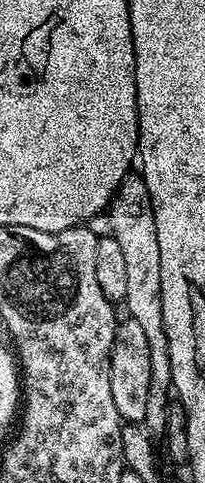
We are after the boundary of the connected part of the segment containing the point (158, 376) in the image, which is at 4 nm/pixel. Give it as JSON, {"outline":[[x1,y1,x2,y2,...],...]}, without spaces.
{"outline":[[132,171,120,183,108,206,110,217,109,236,120,243,126,261,128,295,125,301,131,312,130,319,140,323,148,339,151,355,151,391,148,395,147,413,144,424,151,434,166,432,167,406,172,400,172,367,168,353,168,339,164,331,164,311,160,307,160,242,156,239,156,223,152,211,152,199,148,187,137,172]]}

